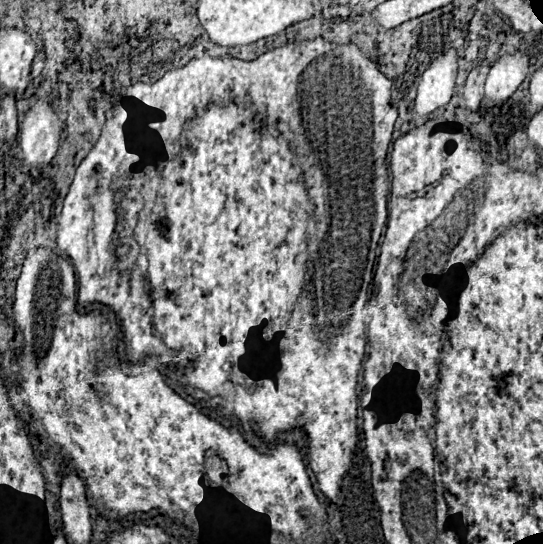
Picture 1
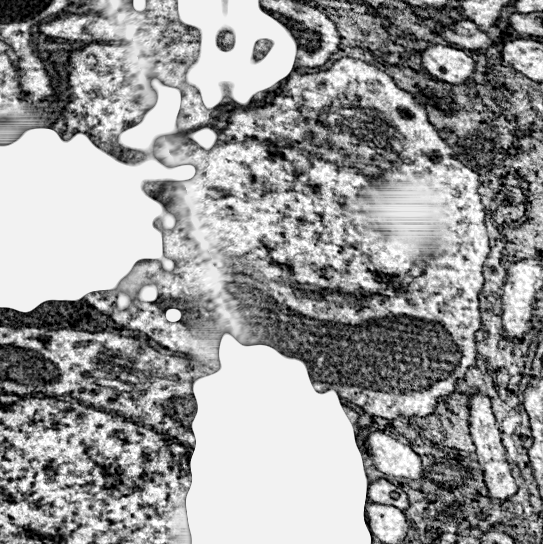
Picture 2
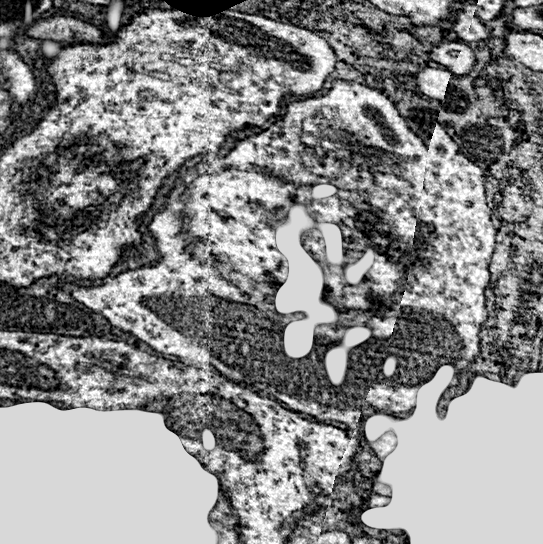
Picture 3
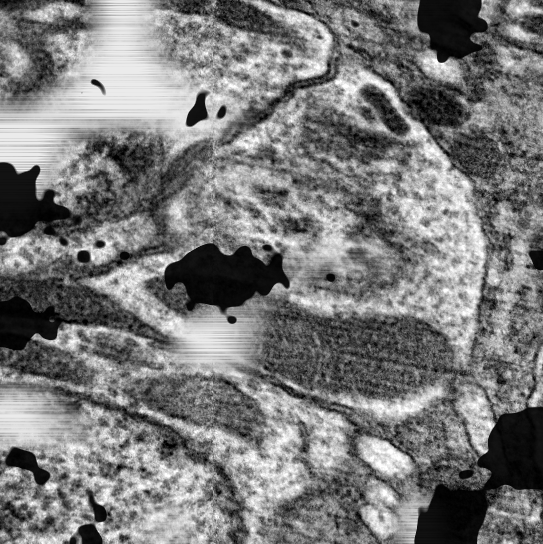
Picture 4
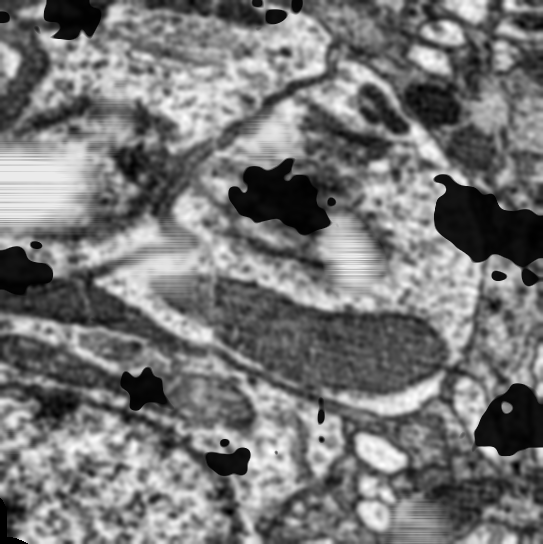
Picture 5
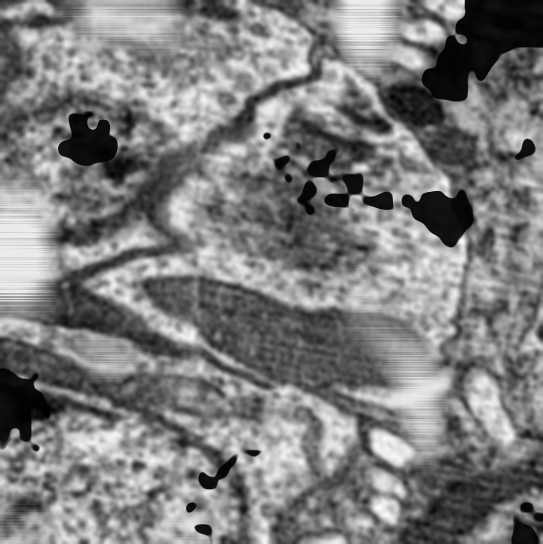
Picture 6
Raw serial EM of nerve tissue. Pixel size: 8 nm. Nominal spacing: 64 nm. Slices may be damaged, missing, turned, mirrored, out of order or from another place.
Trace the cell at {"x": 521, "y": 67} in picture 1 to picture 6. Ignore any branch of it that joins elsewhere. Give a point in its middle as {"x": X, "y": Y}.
{"x": 388, "y": 508}

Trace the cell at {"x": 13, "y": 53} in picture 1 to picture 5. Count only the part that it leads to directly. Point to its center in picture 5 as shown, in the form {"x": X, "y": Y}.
{"x": 504, "y": 55}

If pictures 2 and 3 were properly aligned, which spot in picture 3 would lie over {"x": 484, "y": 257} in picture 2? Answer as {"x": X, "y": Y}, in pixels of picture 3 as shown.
{"x": 492, "y": 253}

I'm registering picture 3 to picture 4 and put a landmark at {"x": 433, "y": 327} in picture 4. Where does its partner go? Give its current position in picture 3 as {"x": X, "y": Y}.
{"x": 437, "y": 312}

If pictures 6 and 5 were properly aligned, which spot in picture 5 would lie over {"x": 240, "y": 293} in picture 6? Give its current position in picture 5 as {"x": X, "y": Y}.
{"x": 256, "y": 291}

